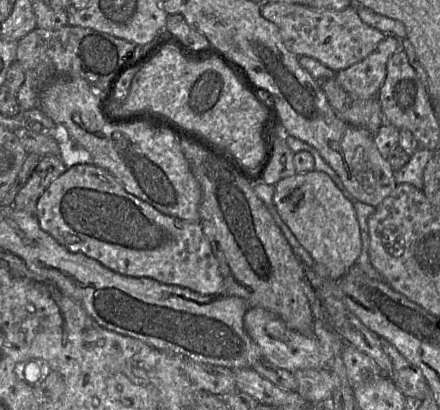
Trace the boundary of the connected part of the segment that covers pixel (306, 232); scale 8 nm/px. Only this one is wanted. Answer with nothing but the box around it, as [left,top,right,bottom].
[273,172,362,280]

